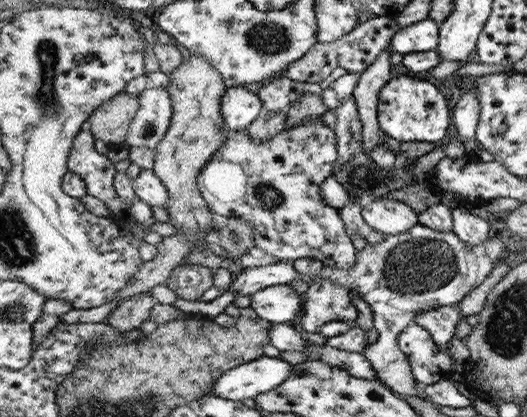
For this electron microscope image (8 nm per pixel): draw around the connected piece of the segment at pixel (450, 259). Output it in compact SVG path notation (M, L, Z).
M419 222L408 231L386 235L382 242L367 243L356 253L356 263L348 269L323 266L312 276L298 273L291 261L278 261L268 266L243 268L233 276L233 284L226 291L238 291L239 296L254 295L264 288L292 285L294 281L314 282L326 278L330 283L355 291L369 305L378 338L367 346L363 356L376 370L378 379L396 394L409 394L424 398L422 384L416 382L407 356L399 351L398 336L423 313L442 306L458 305L474 288L486 281L486 277L504 256L505 237L498 231L480 245L468 245L454 230L439 231Z

